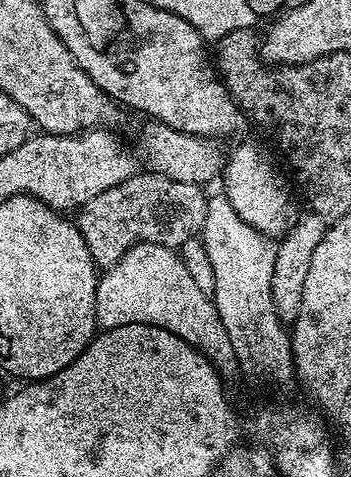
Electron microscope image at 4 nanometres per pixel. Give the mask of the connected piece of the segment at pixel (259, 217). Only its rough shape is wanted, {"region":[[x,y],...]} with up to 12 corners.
{"region":[[255,147],[228,155],[223,193],[239,220],[277,240],[294,191]]}

